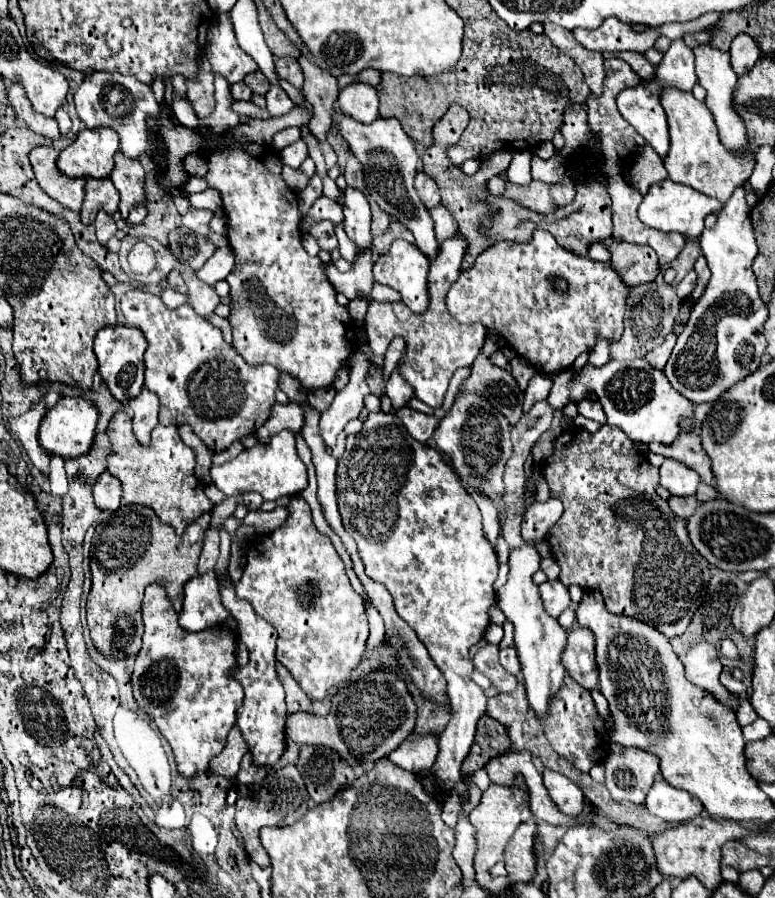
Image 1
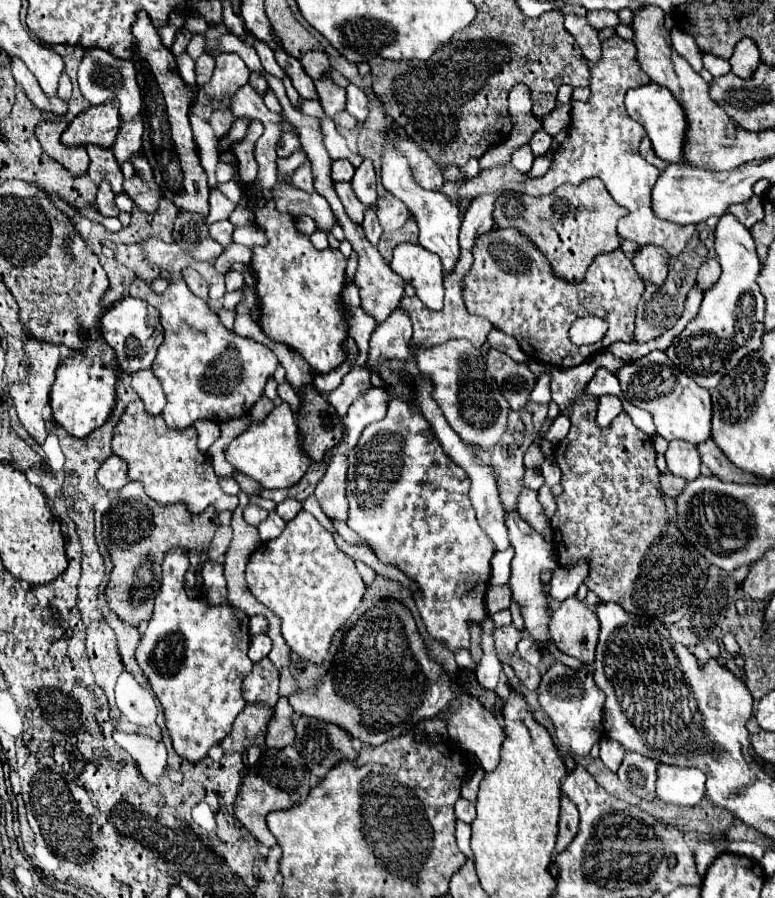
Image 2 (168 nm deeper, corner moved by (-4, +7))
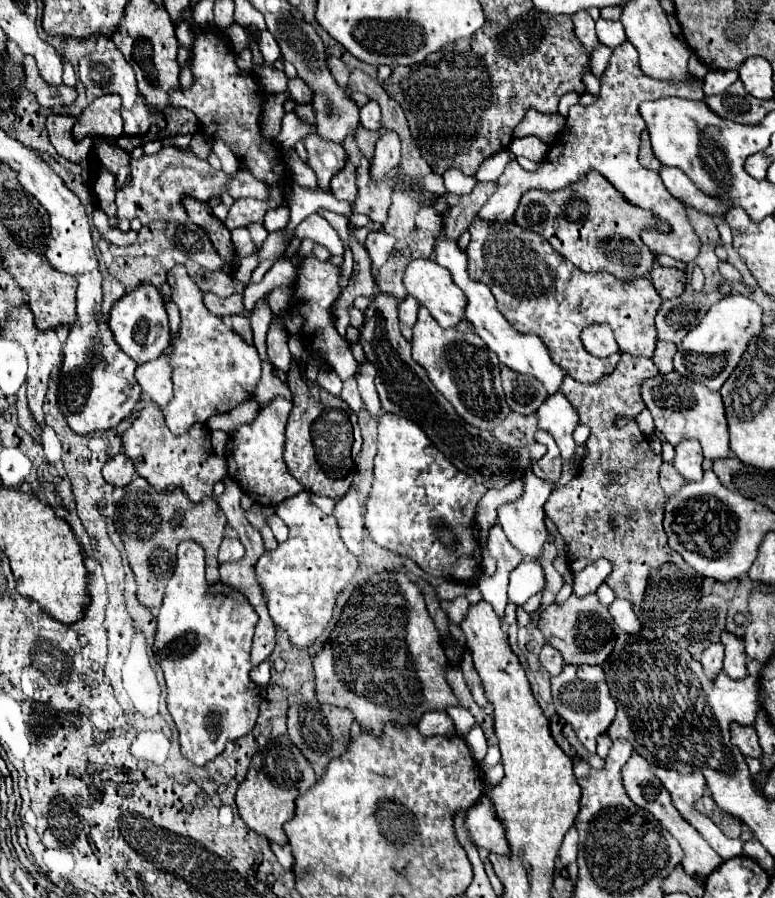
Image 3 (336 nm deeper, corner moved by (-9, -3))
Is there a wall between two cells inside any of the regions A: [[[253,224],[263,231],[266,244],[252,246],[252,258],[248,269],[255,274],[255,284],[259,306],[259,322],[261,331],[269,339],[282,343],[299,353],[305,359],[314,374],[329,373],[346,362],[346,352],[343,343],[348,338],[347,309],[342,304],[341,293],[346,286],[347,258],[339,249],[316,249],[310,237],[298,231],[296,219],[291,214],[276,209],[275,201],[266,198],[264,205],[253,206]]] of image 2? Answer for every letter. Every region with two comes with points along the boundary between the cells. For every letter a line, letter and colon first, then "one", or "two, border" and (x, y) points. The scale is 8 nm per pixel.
A: one

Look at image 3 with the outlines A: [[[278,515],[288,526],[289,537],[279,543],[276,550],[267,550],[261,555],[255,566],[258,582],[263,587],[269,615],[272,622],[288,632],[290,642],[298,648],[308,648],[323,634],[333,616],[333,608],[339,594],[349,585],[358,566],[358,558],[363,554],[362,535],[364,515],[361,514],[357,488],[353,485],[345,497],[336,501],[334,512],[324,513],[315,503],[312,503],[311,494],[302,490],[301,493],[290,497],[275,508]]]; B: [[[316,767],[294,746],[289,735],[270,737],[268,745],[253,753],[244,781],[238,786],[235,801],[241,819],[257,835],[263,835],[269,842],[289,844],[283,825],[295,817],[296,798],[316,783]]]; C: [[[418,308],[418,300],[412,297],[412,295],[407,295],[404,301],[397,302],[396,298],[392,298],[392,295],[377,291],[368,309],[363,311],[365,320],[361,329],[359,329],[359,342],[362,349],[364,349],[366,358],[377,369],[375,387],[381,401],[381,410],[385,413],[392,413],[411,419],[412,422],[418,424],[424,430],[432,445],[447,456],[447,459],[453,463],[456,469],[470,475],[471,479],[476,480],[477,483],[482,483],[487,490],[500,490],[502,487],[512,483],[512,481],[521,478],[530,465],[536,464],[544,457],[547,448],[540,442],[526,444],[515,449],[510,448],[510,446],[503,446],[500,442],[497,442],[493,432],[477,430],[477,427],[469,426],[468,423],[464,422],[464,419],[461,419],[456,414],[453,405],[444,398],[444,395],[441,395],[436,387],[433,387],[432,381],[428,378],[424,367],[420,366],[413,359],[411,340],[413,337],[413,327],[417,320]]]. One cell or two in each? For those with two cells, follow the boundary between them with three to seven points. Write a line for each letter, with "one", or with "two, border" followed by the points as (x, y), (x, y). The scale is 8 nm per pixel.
A: two, border (333, 513), (340, 538), (357, 559)
B: one
C: two, border (399, 302), (397, 304), (399, 331), (410, 342)

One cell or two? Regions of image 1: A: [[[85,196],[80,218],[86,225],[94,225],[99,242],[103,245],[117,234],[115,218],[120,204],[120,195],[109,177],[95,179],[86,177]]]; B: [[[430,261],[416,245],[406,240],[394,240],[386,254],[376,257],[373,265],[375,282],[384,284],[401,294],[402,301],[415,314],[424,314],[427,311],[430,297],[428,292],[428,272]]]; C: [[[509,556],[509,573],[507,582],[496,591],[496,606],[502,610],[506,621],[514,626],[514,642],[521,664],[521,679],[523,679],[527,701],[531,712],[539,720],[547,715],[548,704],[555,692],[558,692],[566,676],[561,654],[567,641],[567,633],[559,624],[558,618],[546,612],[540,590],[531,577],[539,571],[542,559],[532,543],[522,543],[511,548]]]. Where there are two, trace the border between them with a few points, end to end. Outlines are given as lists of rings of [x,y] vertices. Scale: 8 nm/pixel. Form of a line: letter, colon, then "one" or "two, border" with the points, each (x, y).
A: two, border (114, 216), (102, 207), (96, 213), (93, 223)
B: one
C: one

